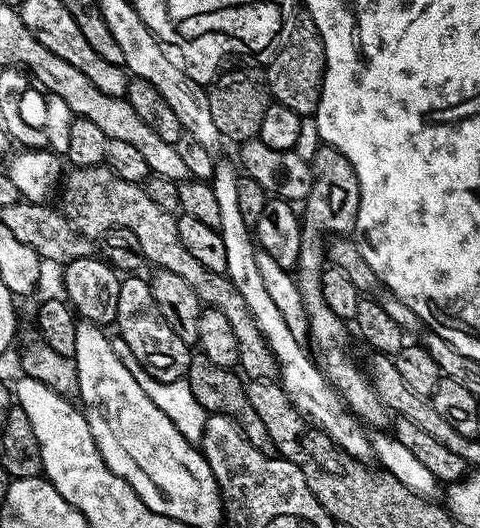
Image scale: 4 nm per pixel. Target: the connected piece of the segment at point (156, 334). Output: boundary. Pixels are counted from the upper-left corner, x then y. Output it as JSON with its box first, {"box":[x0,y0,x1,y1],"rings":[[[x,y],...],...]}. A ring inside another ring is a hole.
{"box":[114,274,193,382],"rings":[[[128,274],[122,280],[114,326],[119,327],[117,335],[129,345],[133,356],[157,381],[177,382],[186,376],[193,358],[192,348],[169,329],[169,321],[161,317],[161,309],[157,309],[157,301],[153,301],[151,284],[142,274]]]}

